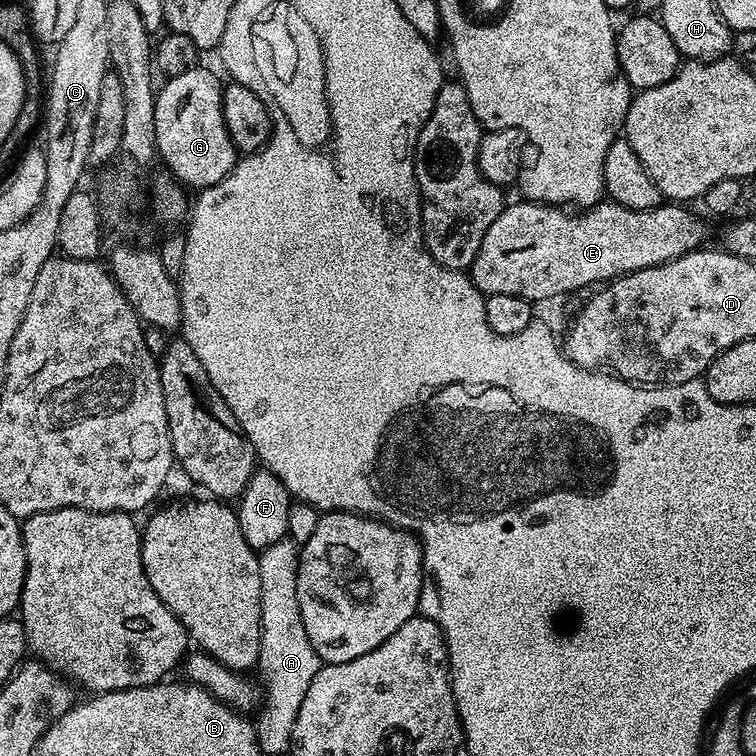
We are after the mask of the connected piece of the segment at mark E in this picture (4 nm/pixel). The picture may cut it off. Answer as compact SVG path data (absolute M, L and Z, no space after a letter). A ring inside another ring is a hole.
M543 202L524 203L528 204L509 203L505 206L502 214L494 218L490 230L486 230L486 238L482 238L482 246L474 258L470 275L476 289L485 297L514 294L533 302L552 300L555 296L564 296L579 288L591 289L611 282L617 276L677 260L687 252L695 252L707 245L704 243L708 240L709 221L703 215L700 217L687 212L684 209L687 207L676 202L661 202L657 208L650 210L630 210L611 202L601 202L583 210L569 210Z

